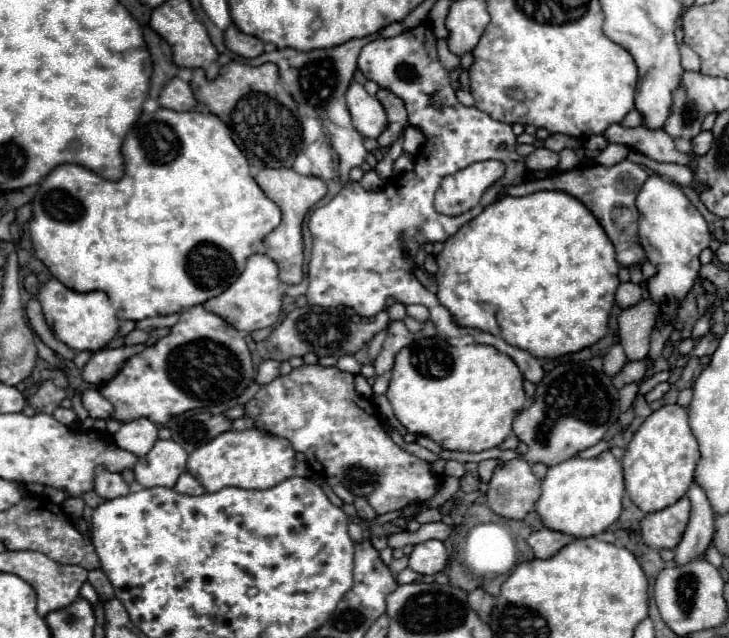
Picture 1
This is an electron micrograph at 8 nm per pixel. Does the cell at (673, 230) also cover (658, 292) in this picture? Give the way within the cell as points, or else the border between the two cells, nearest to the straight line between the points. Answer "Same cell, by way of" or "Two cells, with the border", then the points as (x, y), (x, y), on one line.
Same cell, by way of (671, 276)

